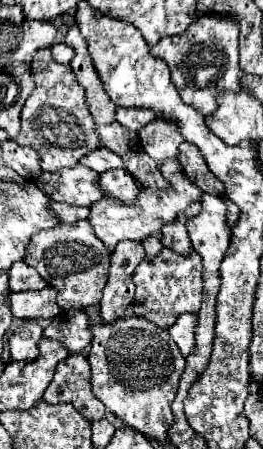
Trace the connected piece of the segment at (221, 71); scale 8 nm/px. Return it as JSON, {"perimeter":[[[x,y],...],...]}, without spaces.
{"perimeter":[[[202,17],[190,25],[182,35],[164,37],[150,51],[168,63],[172,73],[172,83],[176,87],[176,69],[184,71],[180,81],[180,97],[186,105],[192,105],[202,115],[216,111],[218,91],[238,91],[240,89],[240,67],[238,67],[238,33],[240,25],[222,21],[216,17]]]}

